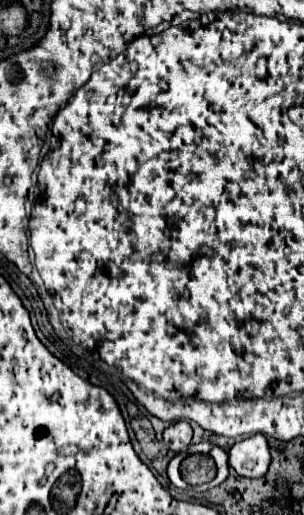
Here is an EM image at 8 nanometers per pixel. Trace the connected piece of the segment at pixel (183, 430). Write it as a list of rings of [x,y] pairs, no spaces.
[[[179,420],[179,422],[175,422],[163,430],[163,442],[173,452],[185,450],[191,444],[191,436],[193,436],[193,430],[191,430],[189,422],[185,422],[185,420]]]

